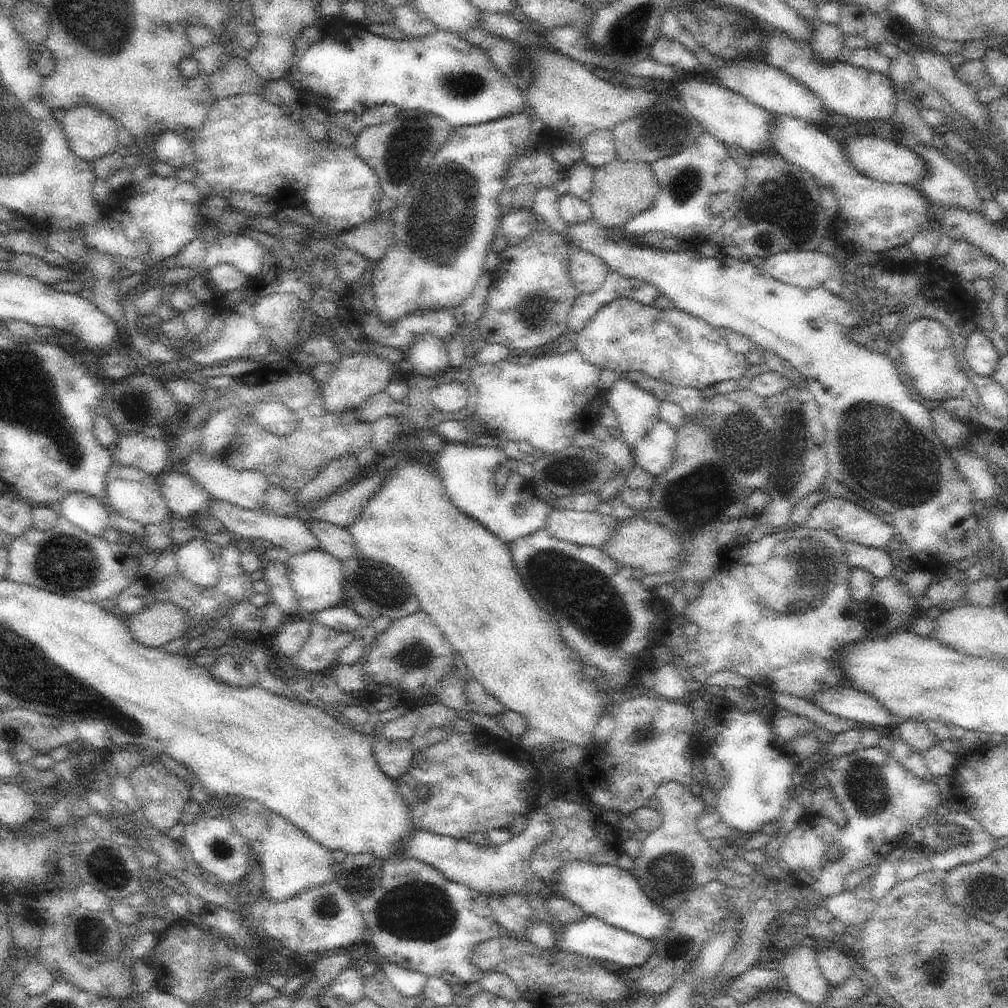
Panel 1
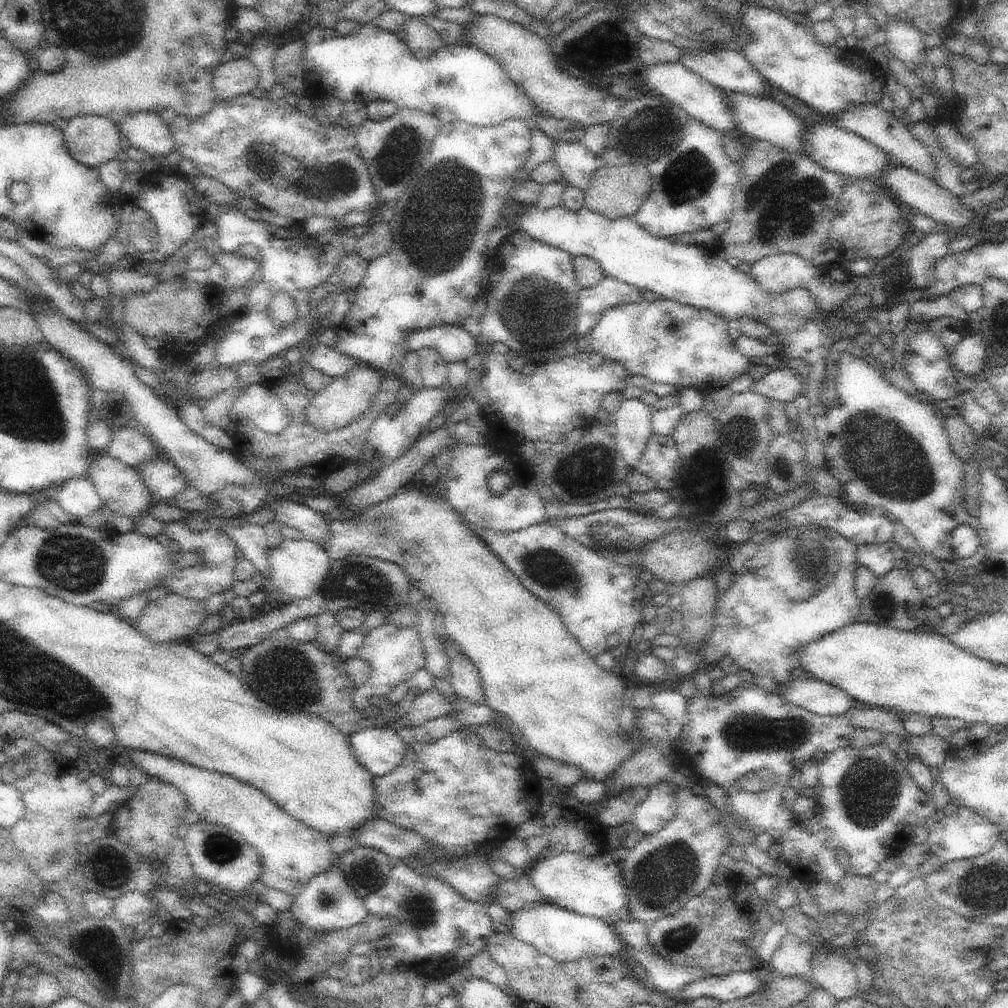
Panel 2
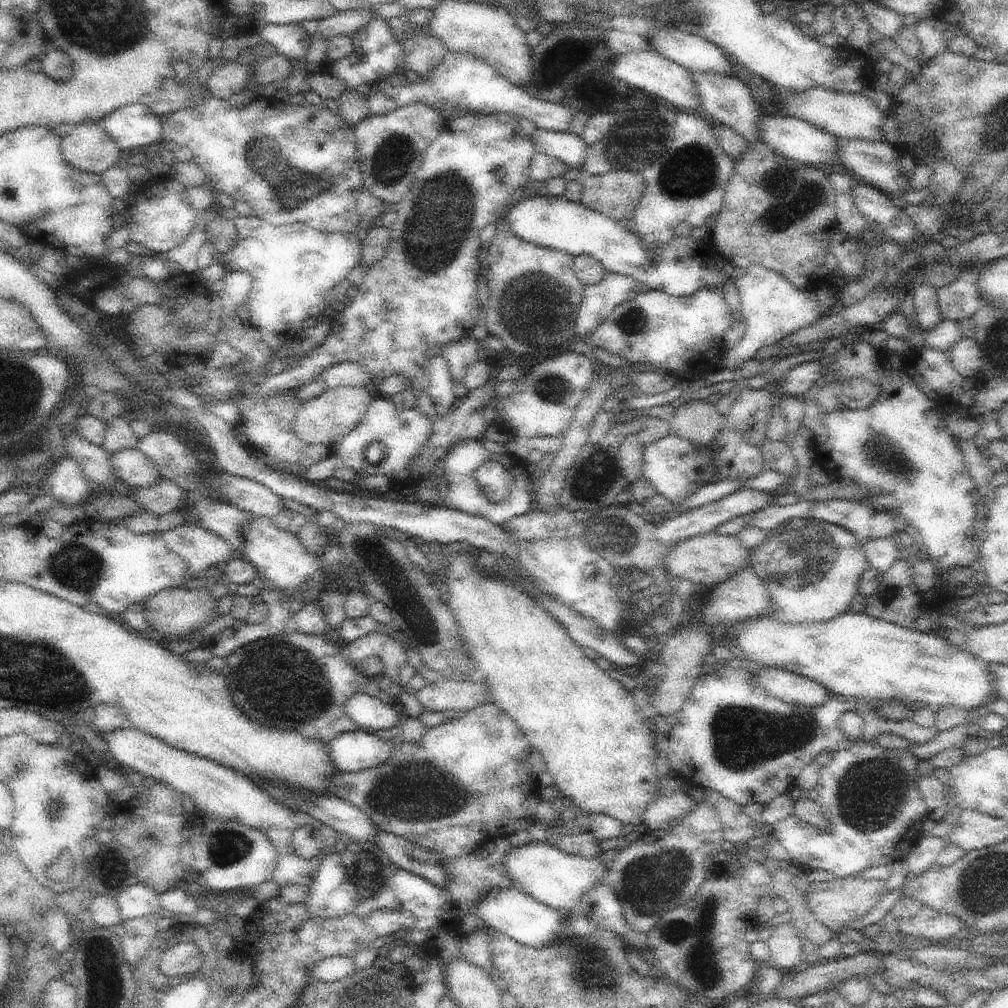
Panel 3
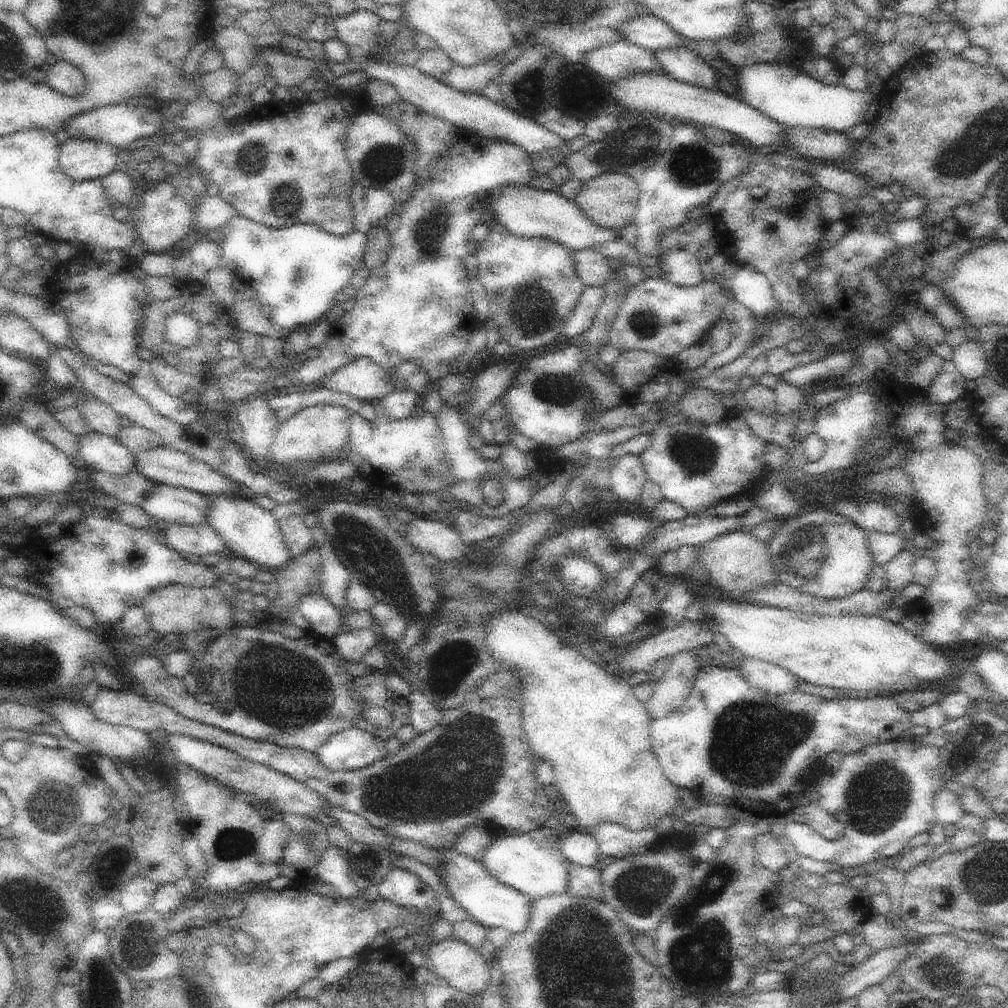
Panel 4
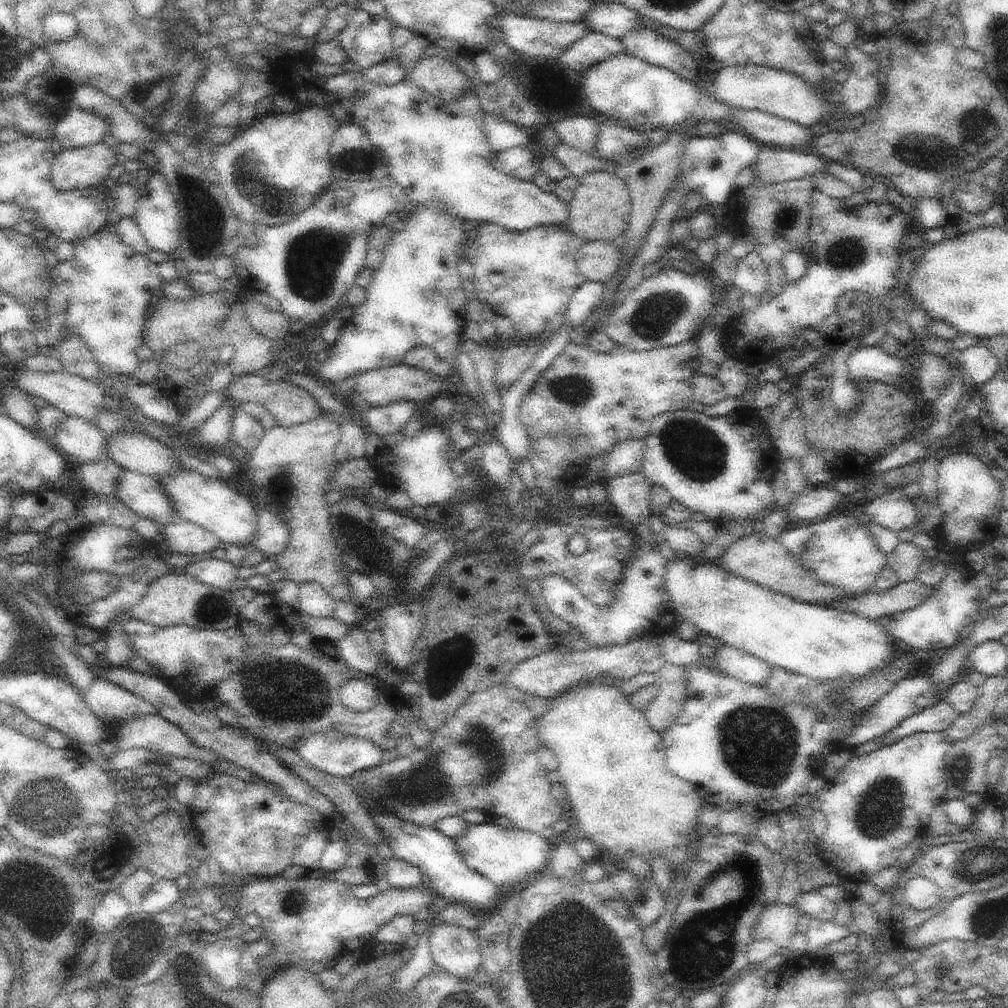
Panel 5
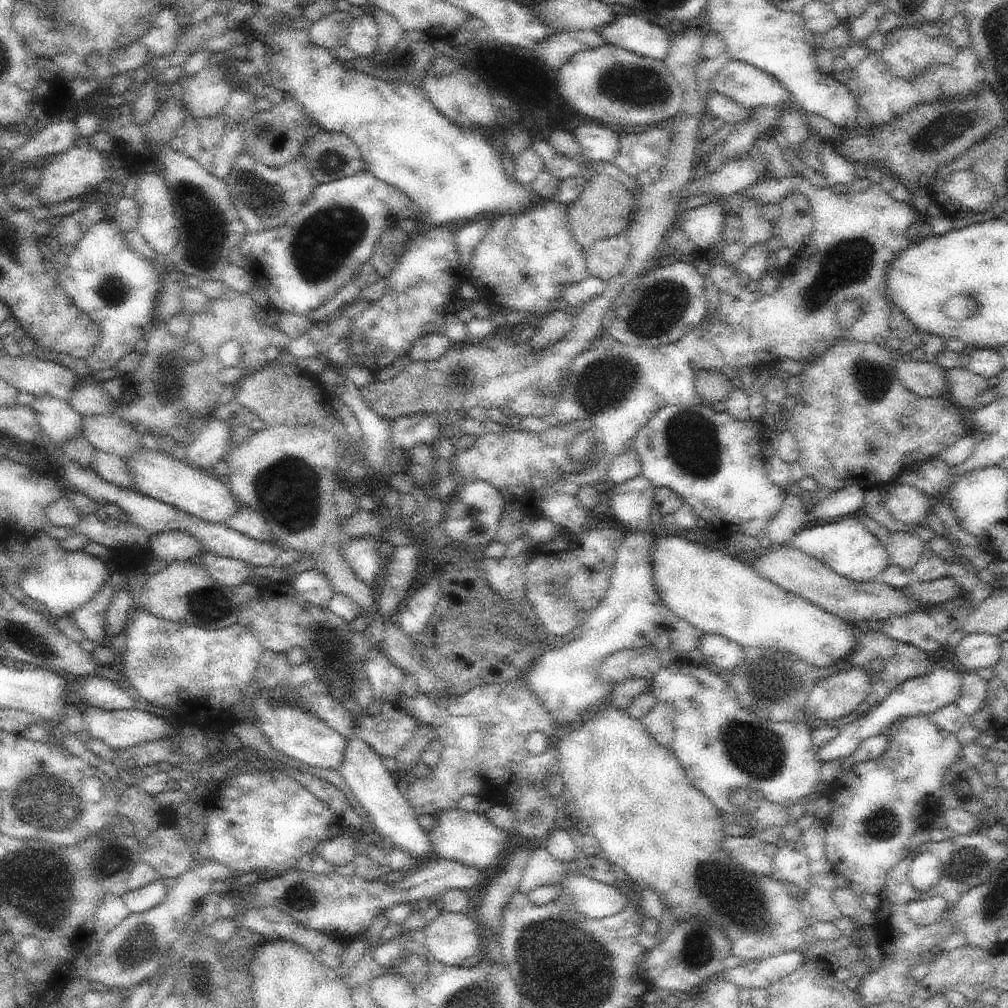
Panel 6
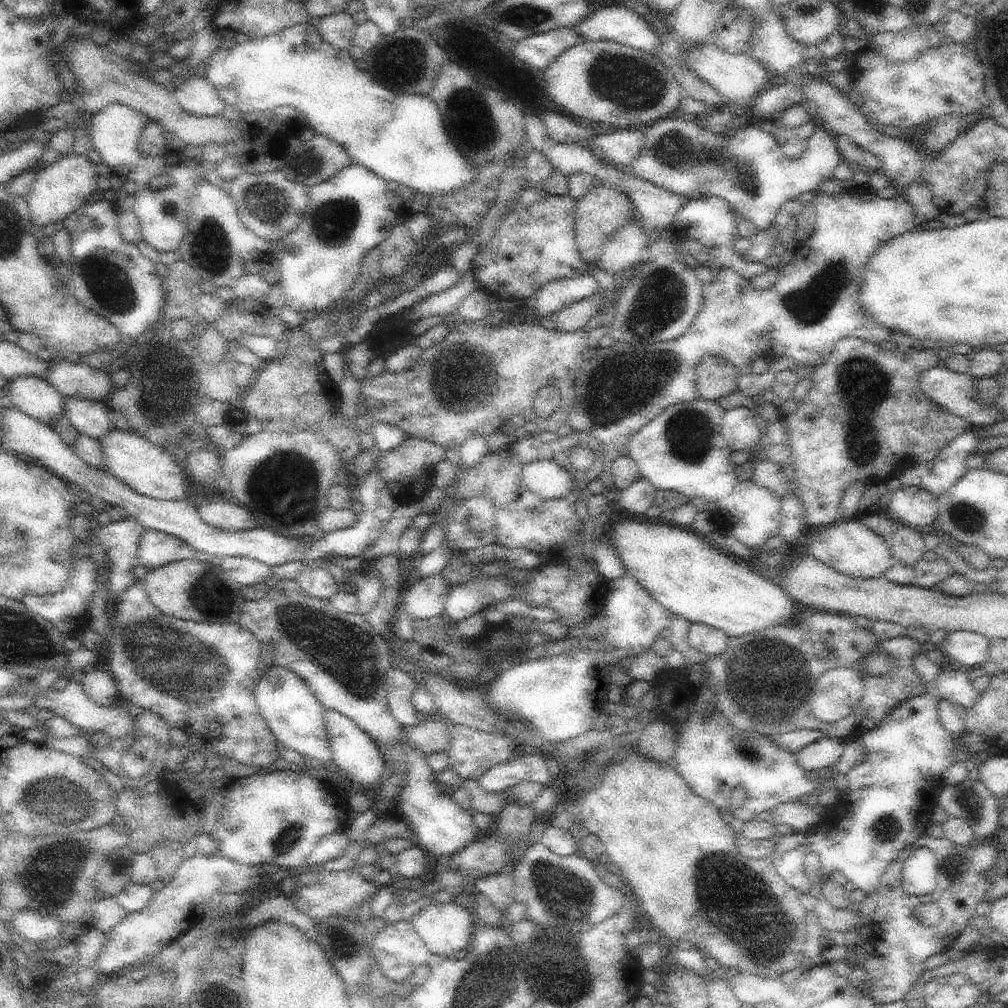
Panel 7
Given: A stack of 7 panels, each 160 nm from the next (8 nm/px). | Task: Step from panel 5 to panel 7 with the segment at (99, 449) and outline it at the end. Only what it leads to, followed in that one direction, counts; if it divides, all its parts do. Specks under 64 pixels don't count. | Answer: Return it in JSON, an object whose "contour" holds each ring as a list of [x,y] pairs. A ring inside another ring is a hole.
{"contour":[[[24,375],[9,380],[6,396],[22,412],[47,425],[65,416],[66,399],[45,378]]]}

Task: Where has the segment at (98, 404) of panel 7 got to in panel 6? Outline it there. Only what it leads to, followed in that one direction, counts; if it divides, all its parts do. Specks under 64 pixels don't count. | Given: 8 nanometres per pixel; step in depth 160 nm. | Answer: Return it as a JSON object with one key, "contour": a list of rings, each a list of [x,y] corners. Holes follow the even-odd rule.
{"contour":[[[116,413],[83,416],[82,436],[95,449],[117,454],[124,460],[142,448],[139,435]]]}

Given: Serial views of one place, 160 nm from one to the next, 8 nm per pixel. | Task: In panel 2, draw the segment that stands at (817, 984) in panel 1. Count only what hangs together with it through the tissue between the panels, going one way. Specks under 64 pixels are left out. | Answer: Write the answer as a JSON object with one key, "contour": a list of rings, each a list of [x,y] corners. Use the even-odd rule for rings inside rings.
{"contour":[[[786,933],[770,960],[769,972],[783,977],[811,978],[812,953],[815,950],[808,942],[800,940],[792,933]]]}

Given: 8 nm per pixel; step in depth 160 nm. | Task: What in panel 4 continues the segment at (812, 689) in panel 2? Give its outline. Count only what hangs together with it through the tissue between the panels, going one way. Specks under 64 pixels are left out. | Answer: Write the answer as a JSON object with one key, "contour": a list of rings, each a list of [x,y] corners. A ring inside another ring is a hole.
{"contour":[[[743,657],[734,664],[750,686],[770,694],[784,694],[797,690],[796,685],[800,682],[789,670],[768,661]]]}

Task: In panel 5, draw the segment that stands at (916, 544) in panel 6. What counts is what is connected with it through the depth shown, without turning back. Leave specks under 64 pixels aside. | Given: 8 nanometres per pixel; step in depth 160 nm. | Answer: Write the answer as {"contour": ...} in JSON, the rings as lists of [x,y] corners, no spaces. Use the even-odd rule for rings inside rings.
{"contour":[[[900,541],[899,545],[887,554],[887,565],[892,567],[902,583],[917,578],[919,566],[924,560],[924,548],[913,541]]]}

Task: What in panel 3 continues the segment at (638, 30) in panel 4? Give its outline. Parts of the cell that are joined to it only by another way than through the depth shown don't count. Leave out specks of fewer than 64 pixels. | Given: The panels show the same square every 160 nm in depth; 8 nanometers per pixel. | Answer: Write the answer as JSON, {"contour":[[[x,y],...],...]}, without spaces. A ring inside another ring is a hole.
{"contour":[[[678,28],[658,29],[647,38],[658,54],[673,60],[689,71],[734,75],[731,72],[731,56],[717,44],[701,36],[682,32]]]}

